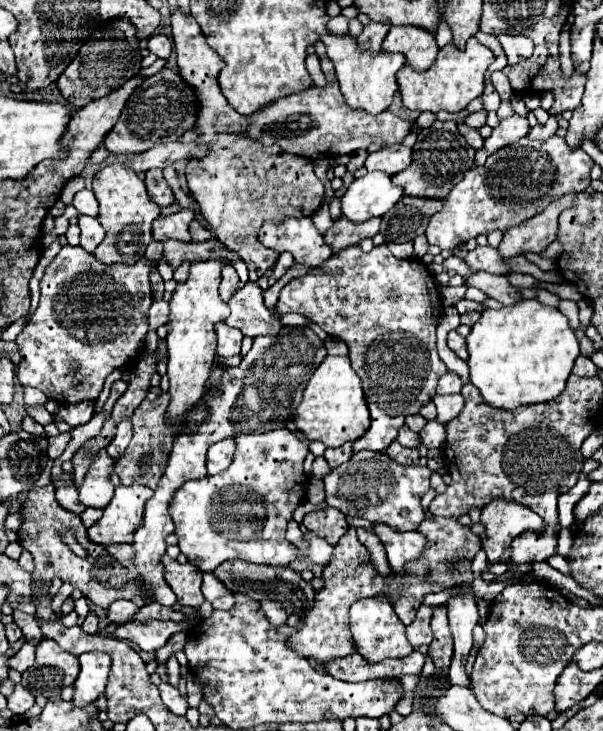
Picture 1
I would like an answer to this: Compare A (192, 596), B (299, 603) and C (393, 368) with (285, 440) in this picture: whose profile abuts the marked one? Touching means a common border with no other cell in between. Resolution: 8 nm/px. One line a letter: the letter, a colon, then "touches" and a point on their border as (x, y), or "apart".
A: touches (195, 565)
B: touches (249, 561)
C: apart

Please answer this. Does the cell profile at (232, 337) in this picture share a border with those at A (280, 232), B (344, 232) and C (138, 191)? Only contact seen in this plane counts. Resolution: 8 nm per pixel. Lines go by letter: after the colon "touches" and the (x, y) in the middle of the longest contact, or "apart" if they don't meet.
A: apart
B: apart
C: apart

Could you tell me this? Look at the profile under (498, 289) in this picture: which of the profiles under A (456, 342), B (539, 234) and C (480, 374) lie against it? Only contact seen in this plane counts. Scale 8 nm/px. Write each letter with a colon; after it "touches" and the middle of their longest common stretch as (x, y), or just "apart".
A: apart
B: apart
C: touches (513, 303)

